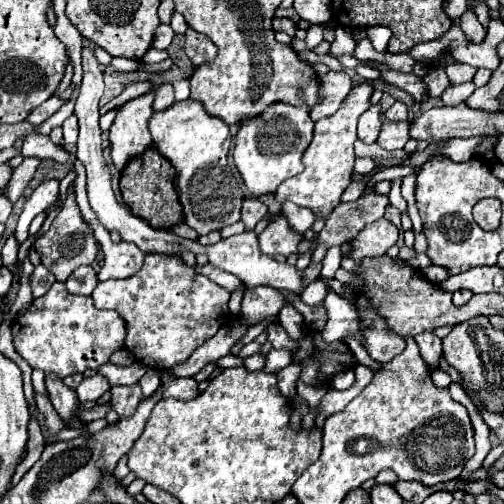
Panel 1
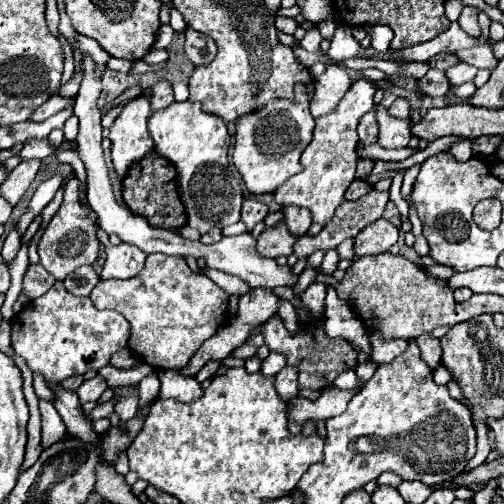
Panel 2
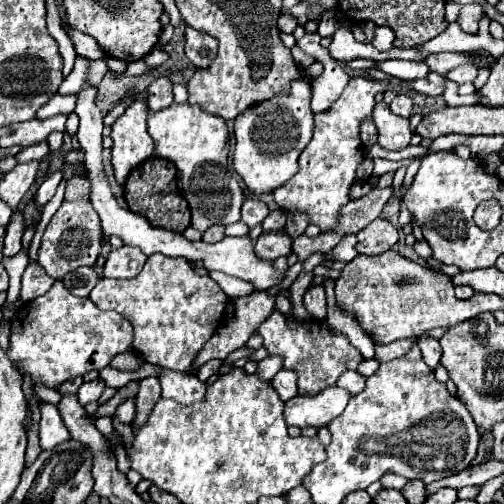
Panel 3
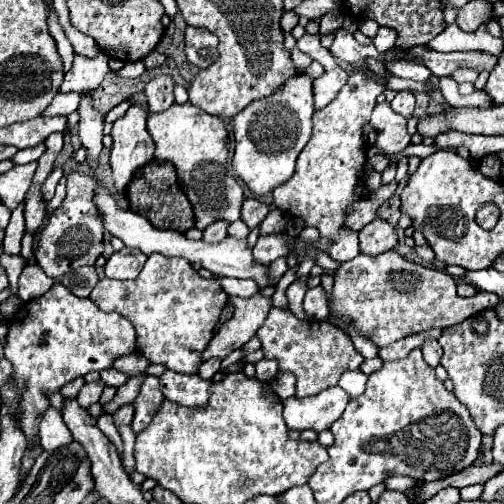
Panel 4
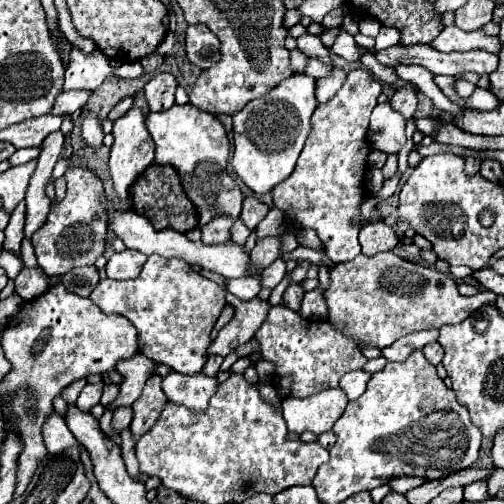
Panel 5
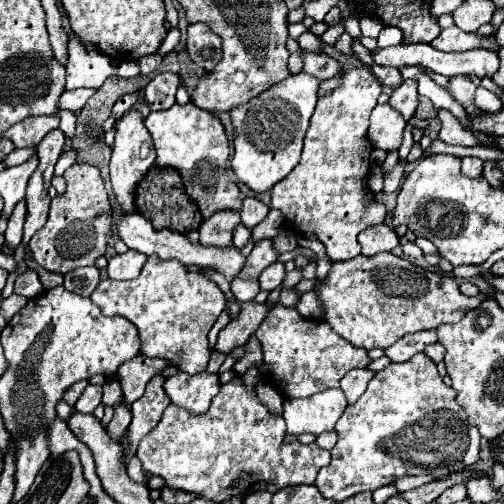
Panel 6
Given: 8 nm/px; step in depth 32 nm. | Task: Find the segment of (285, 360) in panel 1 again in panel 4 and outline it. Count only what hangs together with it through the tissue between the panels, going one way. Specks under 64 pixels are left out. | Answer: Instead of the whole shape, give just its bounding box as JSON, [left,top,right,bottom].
[256,358,278,382]

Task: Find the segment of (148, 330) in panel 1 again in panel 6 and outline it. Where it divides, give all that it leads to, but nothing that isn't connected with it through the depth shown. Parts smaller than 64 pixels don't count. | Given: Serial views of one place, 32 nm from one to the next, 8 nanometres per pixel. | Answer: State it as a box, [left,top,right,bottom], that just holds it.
[90,256,226,374]

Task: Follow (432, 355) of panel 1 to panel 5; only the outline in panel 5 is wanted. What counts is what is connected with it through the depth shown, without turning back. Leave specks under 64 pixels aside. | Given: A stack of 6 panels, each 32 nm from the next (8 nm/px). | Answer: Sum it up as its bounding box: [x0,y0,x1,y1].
[422,342,444,366]

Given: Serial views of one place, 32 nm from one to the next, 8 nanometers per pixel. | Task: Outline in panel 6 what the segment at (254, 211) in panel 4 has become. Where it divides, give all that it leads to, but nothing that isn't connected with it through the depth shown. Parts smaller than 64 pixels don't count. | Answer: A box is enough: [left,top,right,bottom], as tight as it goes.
[240,198,270,230]

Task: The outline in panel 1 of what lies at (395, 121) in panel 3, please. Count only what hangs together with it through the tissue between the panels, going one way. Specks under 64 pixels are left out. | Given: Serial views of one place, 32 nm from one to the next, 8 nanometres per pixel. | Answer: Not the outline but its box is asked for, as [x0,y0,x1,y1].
[378,116,408,150]

